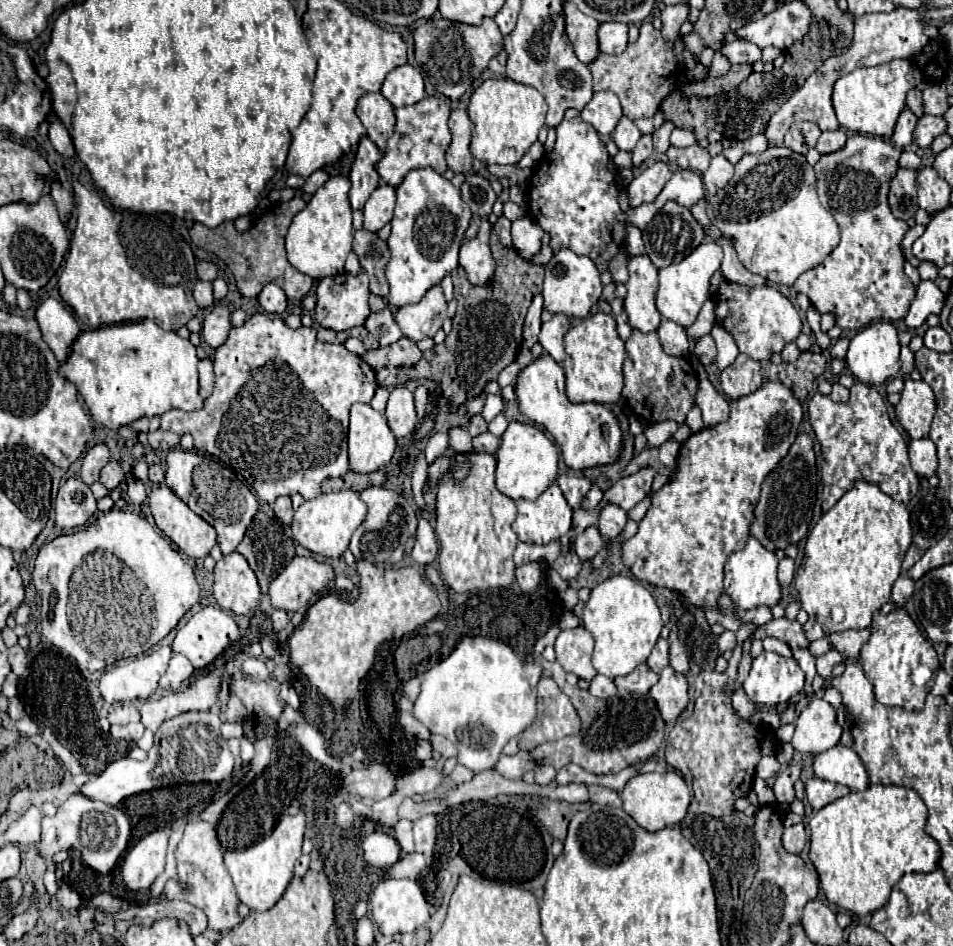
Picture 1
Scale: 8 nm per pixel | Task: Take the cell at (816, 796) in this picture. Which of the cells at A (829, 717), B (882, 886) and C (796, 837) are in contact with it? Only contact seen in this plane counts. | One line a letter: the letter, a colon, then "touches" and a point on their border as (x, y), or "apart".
A: apart
B: touches (834, 800)
C: apart

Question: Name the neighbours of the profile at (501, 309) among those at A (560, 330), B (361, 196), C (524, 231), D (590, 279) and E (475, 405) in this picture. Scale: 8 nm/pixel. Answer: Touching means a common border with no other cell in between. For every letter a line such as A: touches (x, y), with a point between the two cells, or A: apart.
A: apart
B: apart
C: touches (519, 254)
D: touches (543, 275)
E: touches (474, 396)

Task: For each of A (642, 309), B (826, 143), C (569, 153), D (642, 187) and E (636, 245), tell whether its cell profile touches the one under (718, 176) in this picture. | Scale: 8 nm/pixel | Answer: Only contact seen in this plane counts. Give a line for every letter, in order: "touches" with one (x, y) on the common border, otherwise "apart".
A: apart
B: apart
C: touches (703, 184)
D: apart
E: apart

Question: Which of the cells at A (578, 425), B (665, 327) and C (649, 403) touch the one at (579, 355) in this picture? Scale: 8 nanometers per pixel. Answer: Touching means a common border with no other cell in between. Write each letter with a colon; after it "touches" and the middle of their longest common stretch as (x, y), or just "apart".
A: touches (567, 395)
B: apart
C: touches (622, 369)

